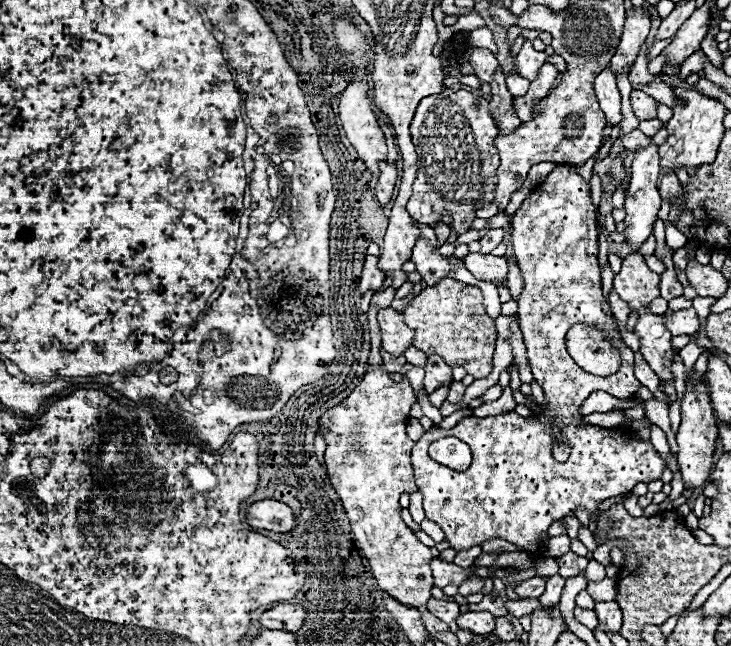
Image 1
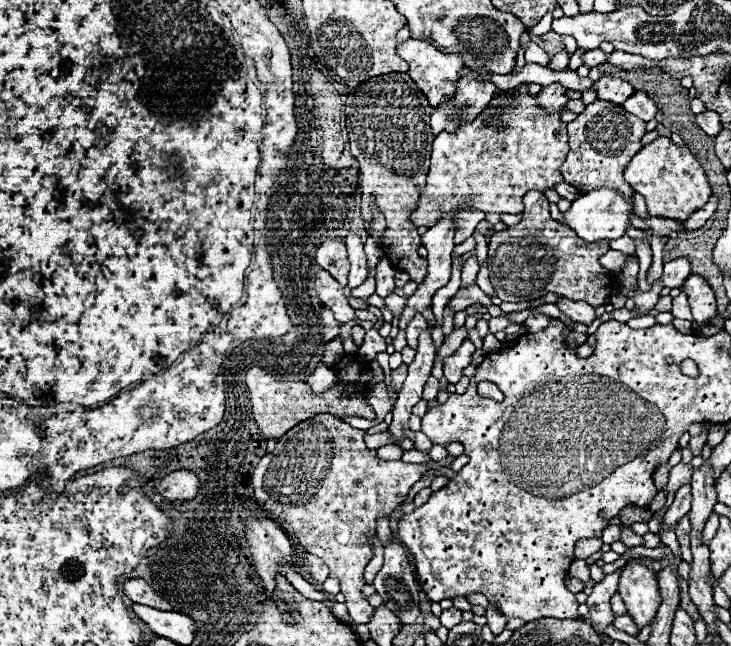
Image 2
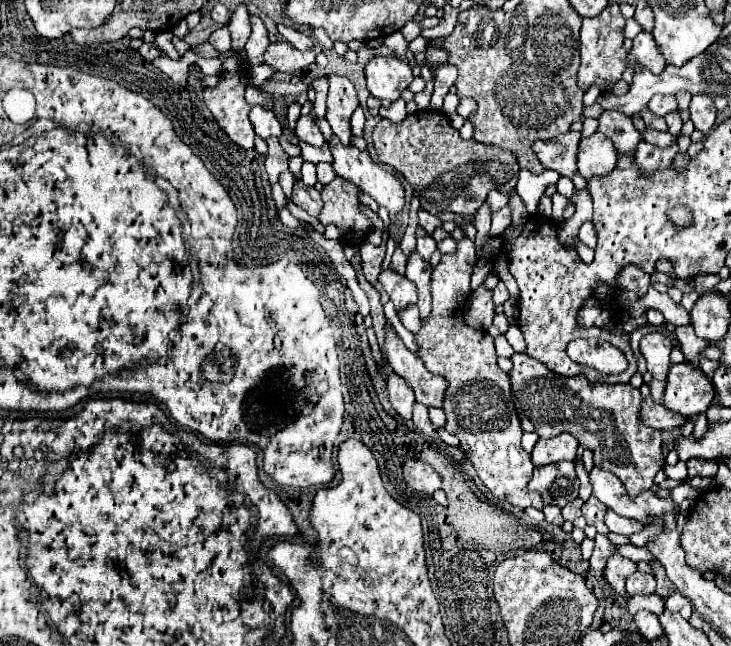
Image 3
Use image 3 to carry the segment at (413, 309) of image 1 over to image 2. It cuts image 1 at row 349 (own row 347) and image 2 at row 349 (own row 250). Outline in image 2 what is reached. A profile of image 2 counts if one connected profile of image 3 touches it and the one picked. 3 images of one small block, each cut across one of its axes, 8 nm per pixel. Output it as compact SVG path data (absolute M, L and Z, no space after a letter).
M462 342L462 346L448 358L444 358L444 378L448 380L448 384L458 384L458 380L462 378L464 368L470 364L472 354L474 354L474 344L472 342Z

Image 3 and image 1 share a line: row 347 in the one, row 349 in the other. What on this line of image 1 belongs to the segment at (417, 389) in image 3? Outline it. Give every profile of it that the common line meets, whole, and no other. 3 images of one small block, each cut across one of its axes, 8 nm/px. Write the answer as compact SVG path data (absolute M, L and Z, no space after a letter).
M392 308L378 310L378 324L382 334L382 348L392 356L404 354L404 350L412 344L414 332L404 324L402 314Z

